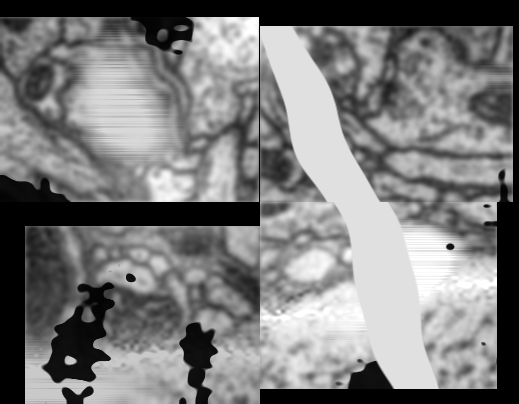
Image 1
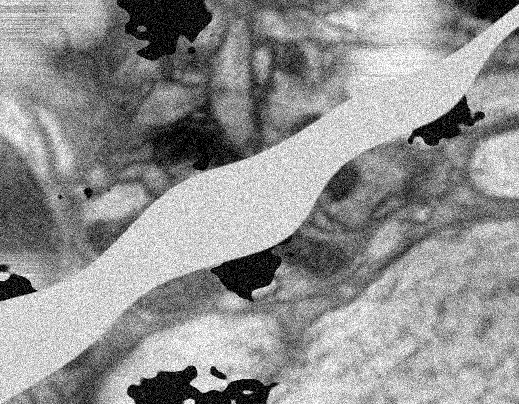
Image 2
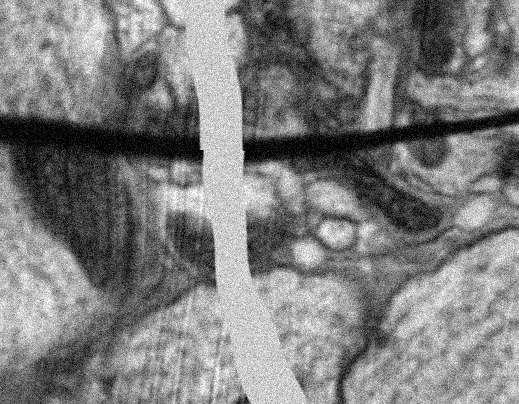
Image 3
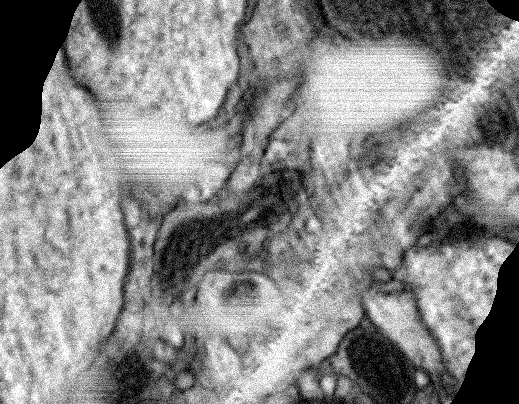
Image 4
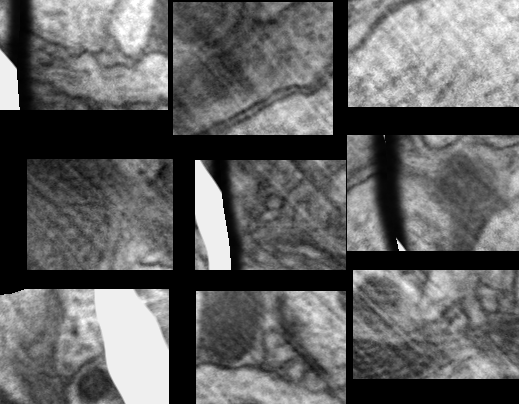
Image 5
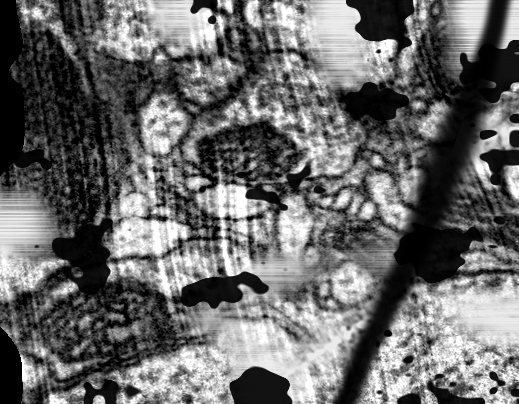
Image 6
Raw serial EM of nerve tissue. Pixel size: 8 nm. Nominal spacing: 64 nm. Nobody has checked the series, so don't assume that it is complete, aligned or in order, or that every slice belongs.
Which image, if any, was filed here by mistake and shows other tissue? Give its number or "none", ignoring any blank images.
none

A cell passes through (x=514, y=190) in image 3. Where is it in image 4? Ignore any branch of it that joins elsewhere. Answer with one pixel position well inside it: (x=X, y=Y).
(x=164, y=353)

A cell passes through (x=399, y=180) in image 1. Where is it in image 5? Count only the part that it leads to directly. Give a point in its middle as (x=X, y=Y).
(x=443, y=291)

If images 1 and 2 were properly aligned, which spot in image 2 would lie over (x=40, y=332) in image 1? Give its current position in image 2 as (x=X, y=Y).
(x=50, y=273)

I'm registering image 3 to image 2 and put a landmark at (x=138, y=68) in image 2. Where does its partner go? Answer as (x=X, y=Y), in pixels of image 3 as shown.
(x=282, y=120)

